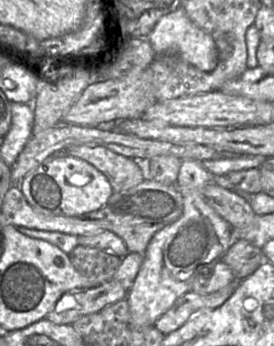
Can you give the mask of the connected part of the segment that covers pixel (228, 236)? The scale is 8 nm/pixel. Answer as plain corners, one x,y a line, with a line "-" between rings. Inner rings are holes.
185,159
181,162
175,186
183,197
183,213
179,219
159,230
151,239
144,253
140,270
130,286
127,300
130,310
130,325
135,330
142,330
154,326
157,319
162,316
175,301
191,290
193,279
222,261
227,250
234,241
233,228
205,201
203,188
213,182
209,173
197,160

